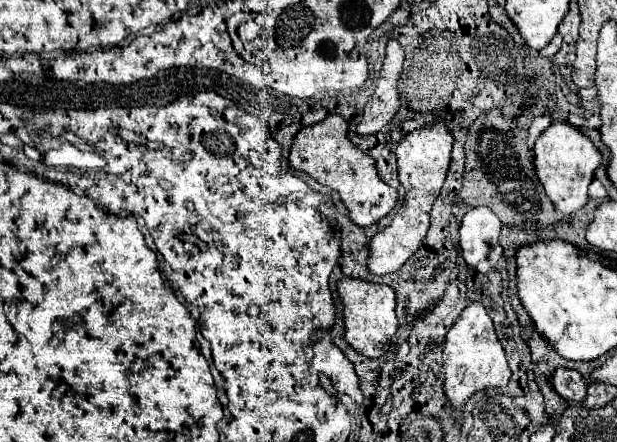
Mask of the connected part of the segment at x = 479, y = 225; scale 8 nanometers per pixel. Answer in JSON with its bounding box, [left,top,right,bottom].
[460,207,502,273]

